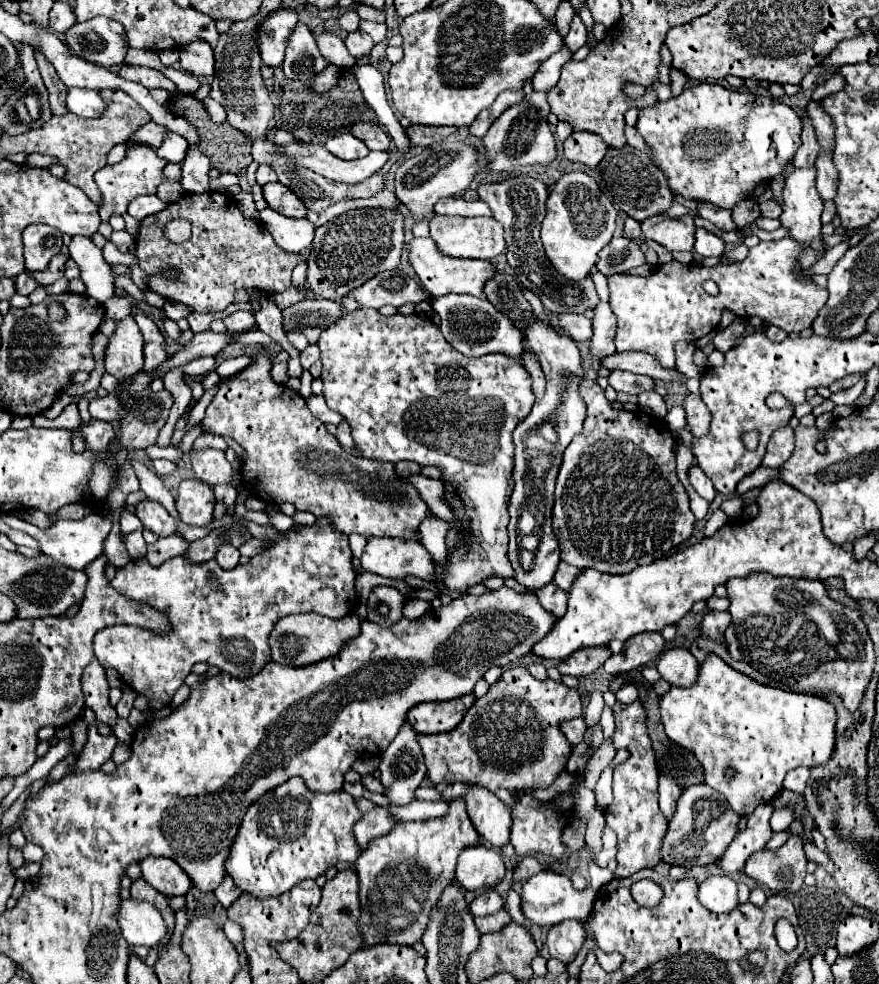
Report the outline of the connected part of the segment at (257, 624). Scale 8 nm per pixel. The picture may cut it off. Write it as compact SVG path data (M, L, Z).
M328 517L316 519L314 525L290 527L282 533L282 539L274 541L268 549L254 555L246 565L236 565L230 571L222 569L214 559L192 565L186 563L184 557L174 557L160 567L152 567L146 559L136 559L130 561L126 567L118 569L116 577L110 583L120 595L164 611L164 615L168 615L168 621L172 623L172 631L168 631L168 635L156 635L154 631L144 631L142 627L112 625L94 635L94 655L104 667L116 669L128 687L144 695L148 699L150 711L158 711L172 701L172 695L178 687L184 685L186 675L198 661L216 665L218 669L238 679L256 675L270 661L268 635L278 619L290 613L308 611L332 619L352 613L358 601L354 579L356 573L352 569L348 535L336 531Z

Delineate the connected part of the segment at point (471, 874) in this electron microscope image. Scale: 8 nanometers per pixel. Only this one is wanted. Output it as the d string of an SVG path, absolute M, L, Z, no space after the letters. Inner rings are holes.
M486 845L464 847L458 855L456 879L466 891L476 891L480 887L496 887L502 883L506 875L506 867L502 855Z

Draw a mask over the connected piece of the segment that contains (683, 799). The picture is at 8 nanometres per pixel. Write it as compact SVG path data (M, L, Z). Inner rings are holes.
M706 783L692 785L682 791L676 803L674 817L668 821L668 831L662 839L660 857L670 865L678 865L686 869L706 867L710 863L716 863L726 851L726 847L732 843L732 839L736 837L738 831L736 823L738 823L736 813L728 807L724 795L714 791Z

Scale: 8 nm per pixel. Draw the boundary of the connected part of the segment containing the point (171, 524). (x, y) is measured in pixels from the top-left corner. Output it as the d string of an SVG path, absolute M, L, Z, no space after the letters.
M150 499L140 501L136 505L136 517L144 523L146 529L156 533L158 537L168 537L174 531L180 531L182 535L192 535L192 537L186 537L188 541L196 541L208 535L208 531L200 531L200 527L188 527L182 521L174 521L162 503L150 501Z

